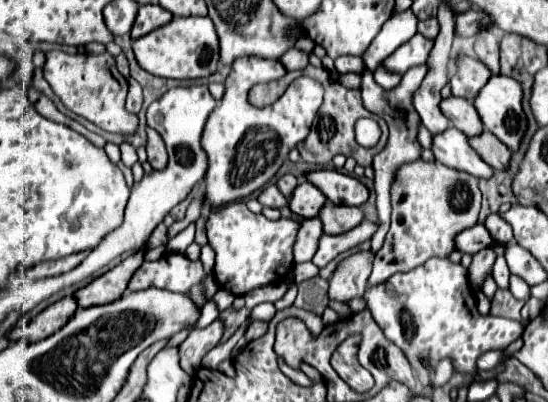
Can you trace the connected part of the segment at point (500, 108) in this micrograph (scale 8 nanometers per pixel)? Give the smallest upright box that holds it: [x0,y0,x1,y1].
[473,75,527,151]

